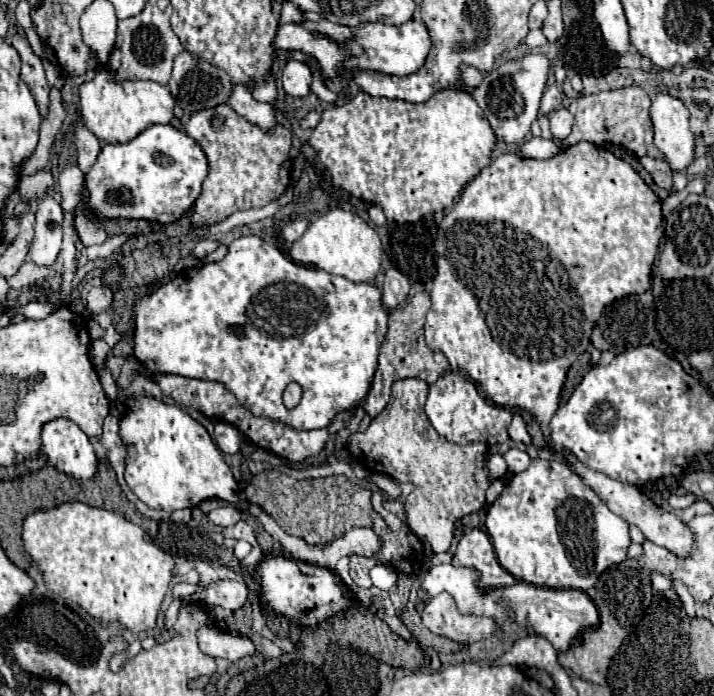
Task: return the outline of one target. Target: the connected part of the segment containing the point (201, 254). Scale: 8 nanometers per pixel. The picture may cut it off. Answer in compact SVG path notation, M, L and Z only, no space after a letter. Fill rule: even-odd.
M203 238L203 240L199 240L199 242L197 242L197 246L195 246L193 254L195 254L197 258L205 258L205 256L207 256L209 252L213 252L217 246L219 246L219 242L217 242L217 240Z

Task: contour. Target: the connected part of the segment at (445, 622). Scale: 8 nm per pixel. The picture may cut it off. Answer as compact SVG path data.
M447 592L429 598L423 606L421 618L433 634L445 636L453 642L473 644L491 638L497 632L497 622L491 616L461 616L457 604L453 604L453 596Z

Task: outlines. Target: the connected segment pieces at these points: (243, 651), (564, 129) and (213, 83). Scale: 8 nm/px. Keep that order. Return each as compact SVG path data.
M213 628L199 630L199 648L213 658L227 658L231 662L255 652L253 642L243 640L243 638L235 638L225 632L217 632Z
M567 108L553 110L549 120L551 120L551 134L553 134L553 138L563 140L563 138L567 138L571 134L571 128L573 128L575 120L573 120L573 114Z
M181 52L175 58L175 66L173 66L173 76L169 80L169 92L173 94L175 102L189 114L205 110L205 108L215 108L223 102L229 100L229 92L233 92L237 84L233 84L233 80L229 80L229 74L205 60L197 60L197 56L189 54L189 52Z

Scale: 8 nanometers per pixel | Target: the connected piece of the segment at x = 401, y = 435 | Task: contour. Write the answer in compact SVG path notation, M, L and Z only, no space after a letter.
M403 378L393 382L393 392L391 392L391 402L387 408L369 424L365 432L355 432L347 438L347 448L349 452L371 472L387 474L395 478L397 482L411 482L415 484L415 490L407 496L405 500L405 514L407 514L407 526L419 540L427 540L433 548L433 552L447 552L453 540L453 528L455 522L471 512L477 512L481 506L485 505L485 490L491 486L491 476L487 470L487 446L481 442L473 444L453 444L445 440L443 436L437 436L433 432L433 426L429 424L423 404L427 400L429 386L425 380L419 378Z

